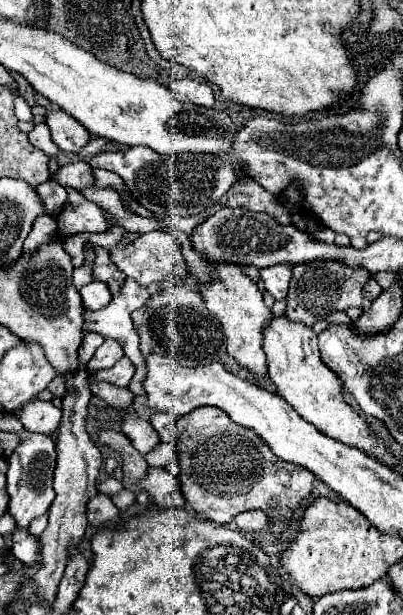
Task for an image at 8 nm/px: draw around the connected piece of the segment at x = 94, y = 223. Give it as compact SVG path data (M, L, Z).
M66 185L66 191L68 191L66 209L58 217L58 225L62 233L66 235L74 235L82 231L102 233L104 229L108 229L104 213L96 203L88 201L80 189L74 189L70 185Z

